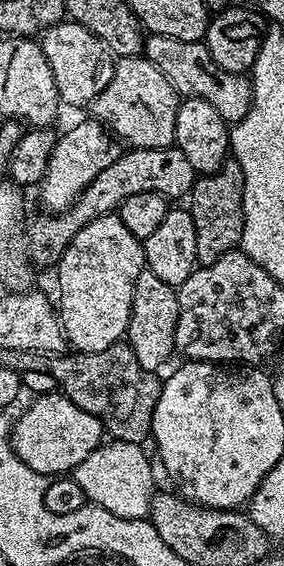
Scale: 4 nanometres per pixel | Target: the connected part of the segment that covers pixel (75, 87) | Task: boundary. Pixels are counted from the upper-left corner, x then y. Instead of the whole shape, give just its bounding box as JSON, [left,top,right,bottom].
[41,19,116,106]

